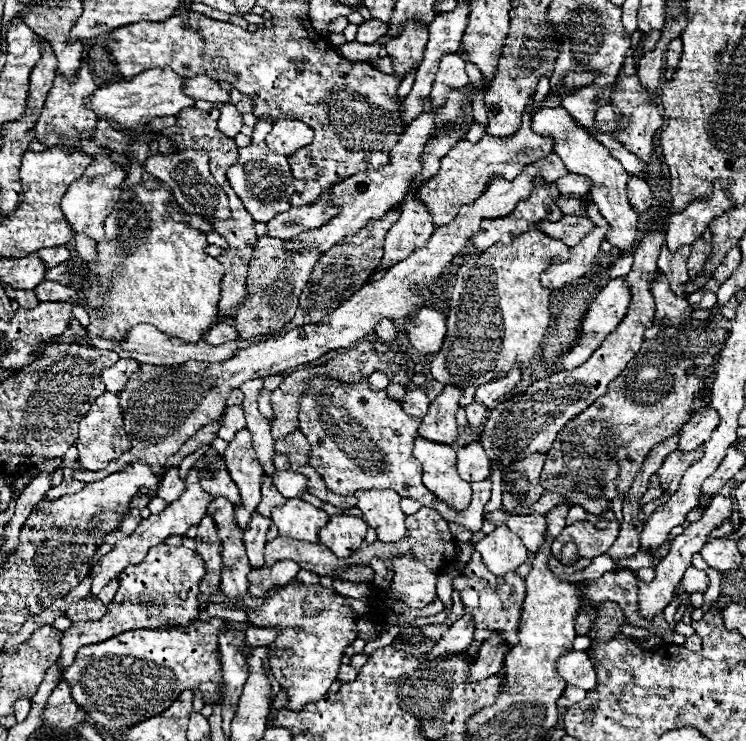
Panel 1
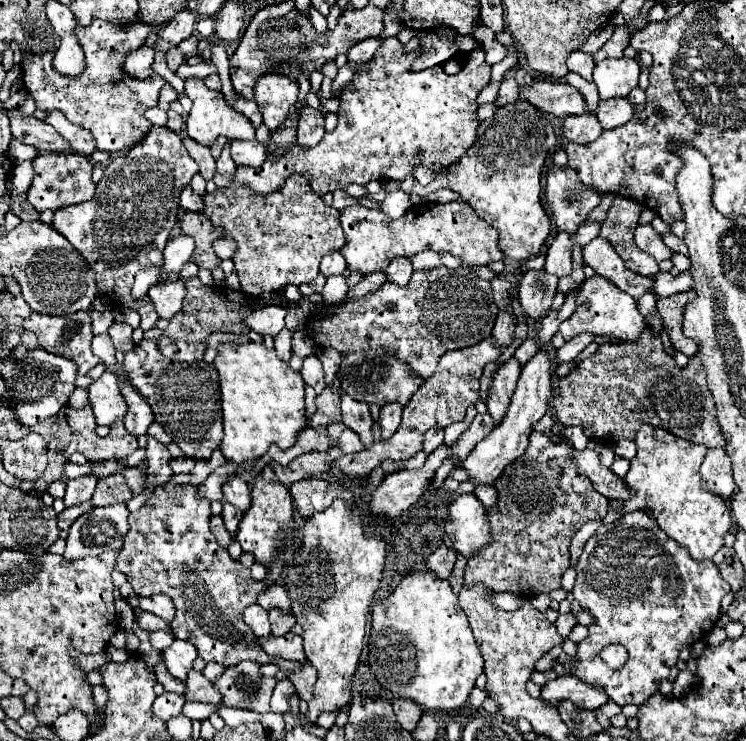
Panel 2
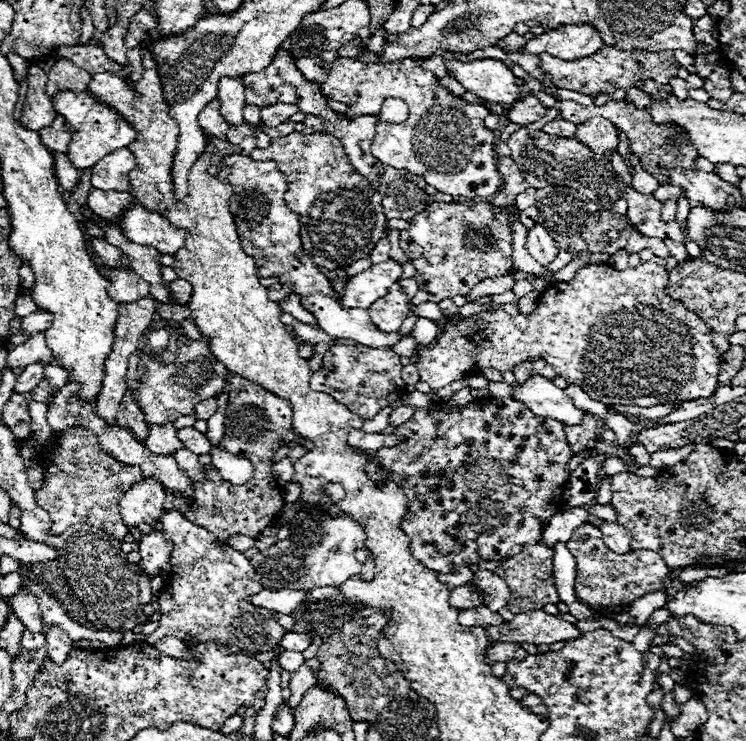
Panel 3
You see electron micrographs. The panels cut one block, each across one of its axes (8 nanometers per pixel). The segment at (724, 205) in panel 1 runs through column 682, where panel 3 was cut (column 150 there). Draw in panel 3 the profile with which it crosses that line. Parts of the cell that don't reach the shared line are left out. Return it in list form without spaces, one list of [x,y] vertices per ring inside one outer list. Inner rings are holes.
[[[144,206],[128,208],[120,216],[122,234],[142,246],[152,246],[164,254],[174,254],[178,248],[182,248],[186,232],[174,230],[158,212],[150,212]]]

